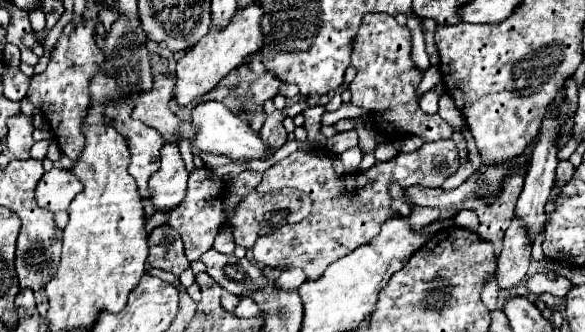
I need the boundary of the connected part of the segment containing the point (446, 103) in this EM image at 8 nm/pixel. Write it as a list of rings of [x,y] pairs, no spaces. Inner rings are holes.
[[[445,93],[445,95],[441,97],[441,101],[439,101],[439,113],[441,113],[441,117],[443,117],[447,123],[451,123],[455,129],[461,129],[461,127],[463,127],[463,115],[461,115],[461,111],[457,109],[457,105],[455,105],[455,101],[453,101],[453,97],[451,97],[449,93]]]

